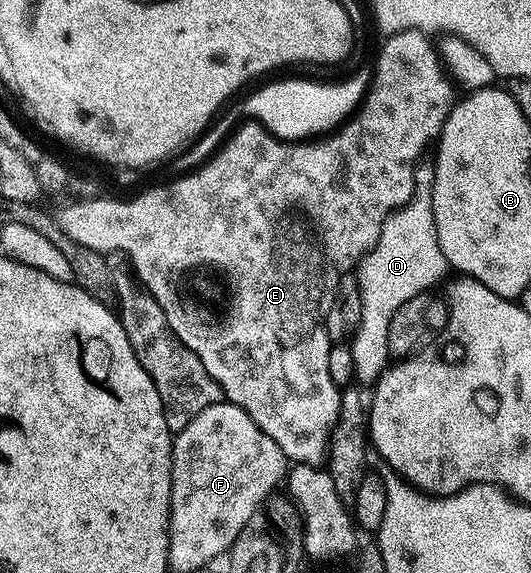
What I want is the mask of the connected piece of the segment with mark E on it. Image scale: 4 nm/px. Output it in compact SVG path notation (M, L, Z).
M402 30L399 34L389 35L378 54L378 63L373 63L373 78L361 105L349 120L317 140L279 141L262 125L248 124L252 126L240 127L227 140L226 147L207 166L199 168L198 174L186 174L167 186L146 190L127 202L105 196L74 200L70 202L74 210L63 205L56 214L58 227L72 236L76 244L84 244L84 248L92 248L107 256L113 256L119 250L130 261L129 269L138 275L146 293L153 296L156 304L160 304L172 333L200 358L200 364L204 364L204 368L208 368L208 376L212 376L212 380L220 386L225 401L244 408L244 412L252 416L254 423L268 436L272 436L276 444L280 444L284 456L294 464L323 465L326 448L330 445L330 430L338 419L342 396L340 387L333 382L332 375L328 372L332 339L326 331L326 317L332 308L332 300L336 296L340 280L345 274L351 273L362 261L362 257L373 248L390 214L401 209L414 197L414 172L420 162L418 157L429 146L431 149L432 143L442 134L450 109L456 101L455 83L439 51L437 54L433 44L426 38L429 37L421 30Z

